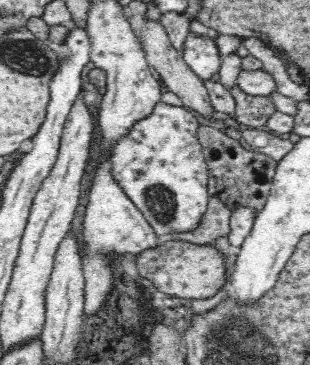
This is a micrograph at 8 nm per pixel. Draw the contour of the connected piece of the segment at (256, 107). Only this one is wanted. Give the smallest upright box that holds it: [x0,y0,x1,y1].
[229,83,276,128]

